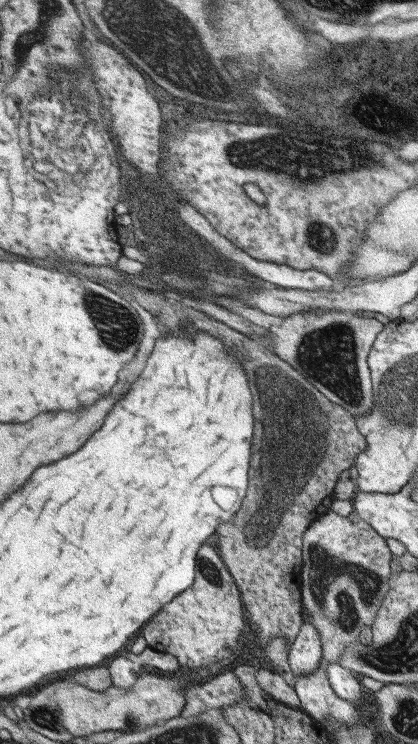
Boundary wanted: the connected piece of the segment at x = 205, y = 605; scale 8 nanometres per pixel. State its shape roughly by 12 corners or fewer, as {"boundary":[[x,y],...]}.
{"boundary":[[209,544],[191,586],[143,625],[183,670],[228,662],[239,592]]}

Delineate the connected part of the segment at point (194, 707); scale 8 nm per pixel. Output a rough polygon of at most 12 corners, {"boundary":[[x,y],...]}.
{"boundary":[[233,671],[185,690],[181,715],[221,709],[243,698]]}

